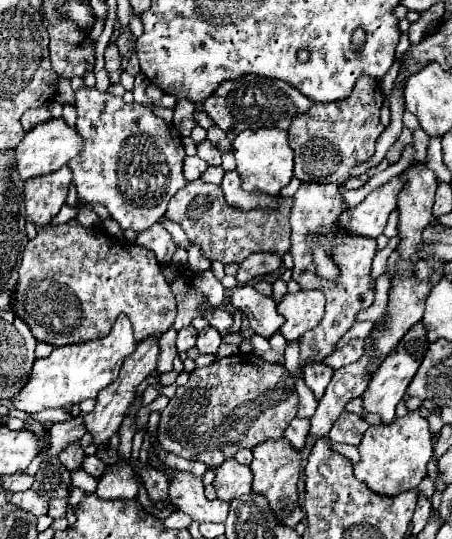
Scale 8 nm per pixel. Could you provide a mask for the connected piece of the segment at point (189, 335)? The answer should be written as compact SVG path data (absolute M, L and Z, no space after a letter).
M186 326L178 330L178 340L176 340L178 352L186 352L188 348L192 348L196 344L196 336L198 336L198 330L194 326Z

